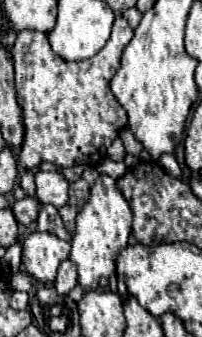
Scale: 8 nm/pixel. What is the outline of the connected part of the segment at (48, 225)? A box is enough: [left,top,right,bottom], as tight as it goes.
[36,204,72,242]

